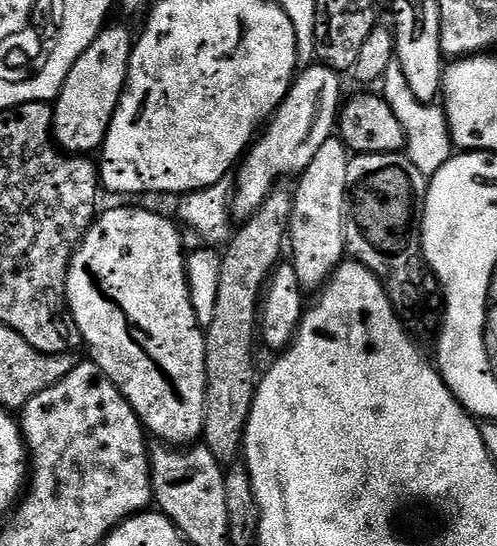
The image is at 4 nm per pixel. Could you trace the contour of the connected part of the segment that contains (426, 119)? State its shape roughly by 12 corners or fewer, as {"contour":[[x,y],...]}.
{"contour":[[396,62],[379,88],[409,161],[432,178],[455,154],[444,107],[419,102]]}

